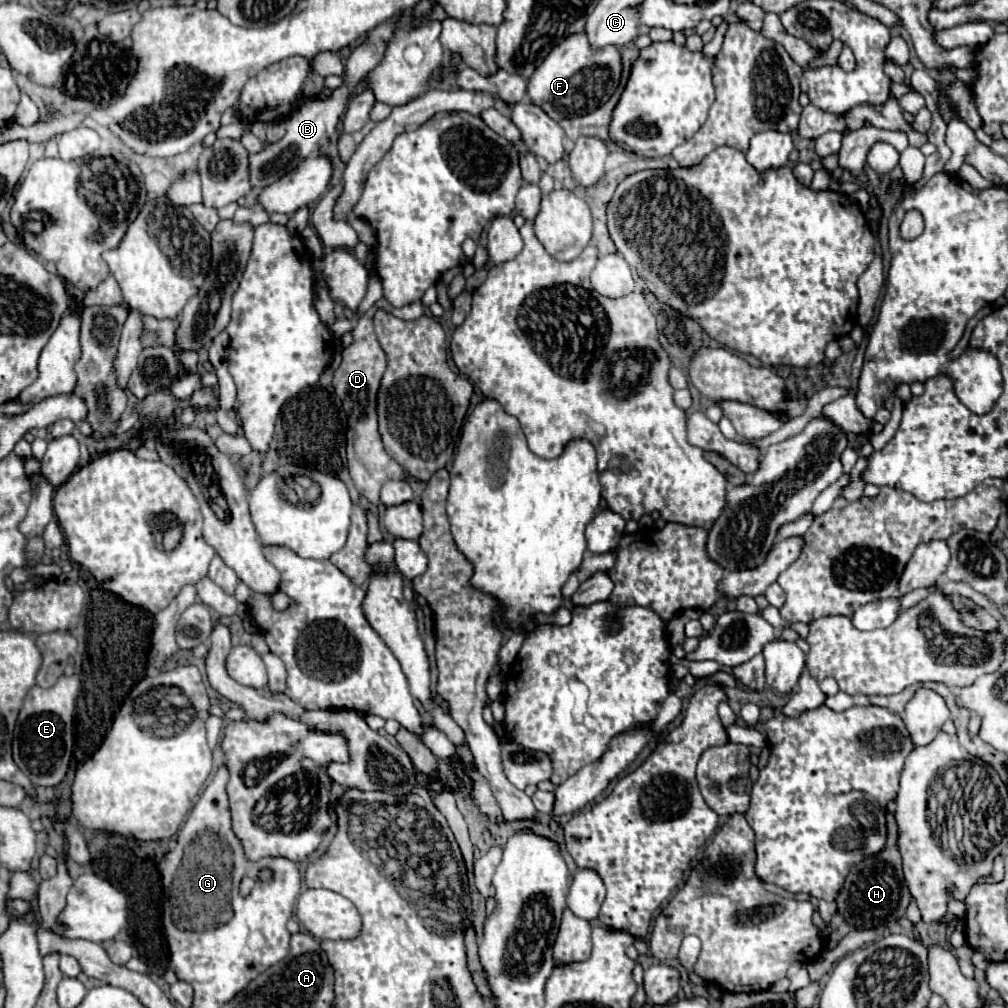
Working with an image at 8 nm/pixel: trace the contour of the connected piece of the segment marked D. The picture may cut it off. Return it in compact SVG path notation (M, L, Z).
M381 298L375 302L357 322L357 328L351 332L355 342L343 350L343 362L335 372L333 386L339 398L343 400L343 410L349 416L349 438L347 438L347 464L349 464L349 474L353 478L353 484L357 492L367 498L371 504L379 504L379 492L381 486L389 480L405 480L403 468L383 450L383 442L377 430L377 414L375 414L375 400L377 400L377 390L381 376L385 372L385 352L381 350L375 330L373 330L373 316L377 310L387 310L395 314L395 308Z

